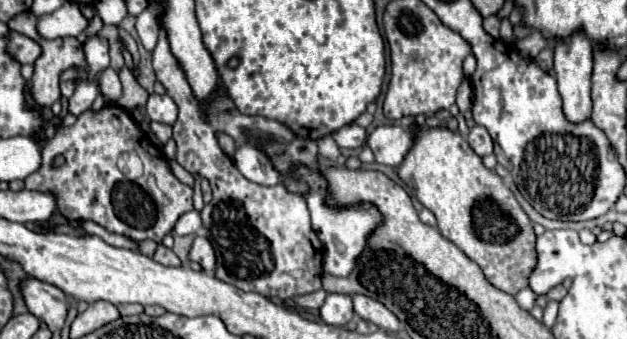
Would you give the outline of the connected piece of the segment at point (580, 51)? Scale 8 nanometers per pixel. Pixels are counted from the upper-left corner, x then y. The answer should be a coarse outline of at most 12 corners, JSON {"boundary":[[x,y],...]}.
{"boundary":[[586,34],[554,46],[564,114],[590,118],[592,46]]}

